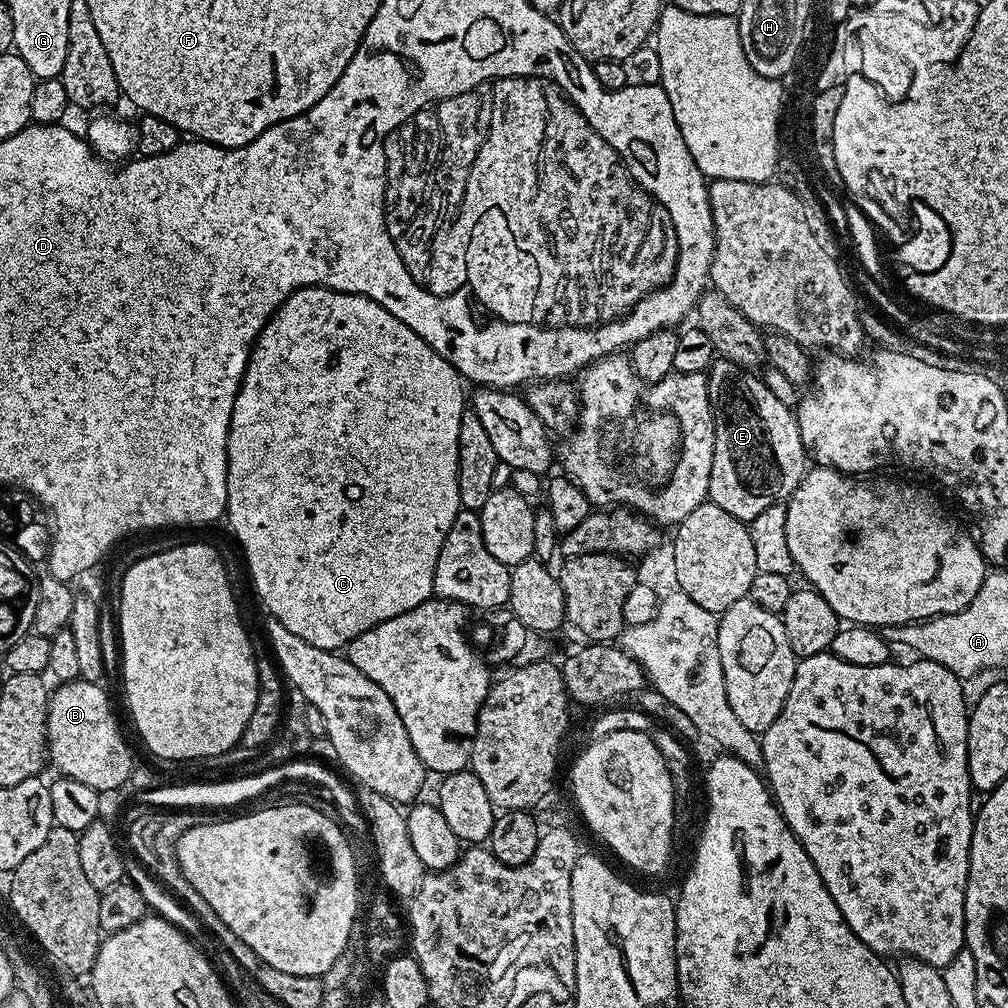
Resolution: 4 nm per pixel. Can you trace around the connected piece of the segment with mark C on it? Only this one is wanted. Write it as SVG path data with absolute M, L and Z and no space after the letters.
M300 288L266 322L264 329L258 334L258 338L252 345L252 352L248 356L248 365L244 371L244 377L240 383L240 389L234 402L234 410L230 418L230 430L228 431L228 477L226 478L226 494L228 495L228 510L226 521L232 527L232 532L236 535L236 540L240 543L240 548L244 551L244 560L248 563L248 572L252 575L252 584L256 587L256 596L264 603L264 608L269 613L271 619L282 622L290 634L298 634L298 638L310 641L314 646L329 650L340 650L347 645L349 640L358 638L366 630L394 618L398 614L406 614L406 610L414 610L422 602L433 599L434 593L434 570L438 562L440 544L446 542L448 527L454 523L458 511L458 501L456 493L456 474L457 474L457 424L462 421L462 416L466 409L466 396L456 392L456 387L462 384L462 377L442 354L438 354L410 326L406 326L390 310L378 306L370 298L362 294L346 294L345 292L335 292L329 288Z

